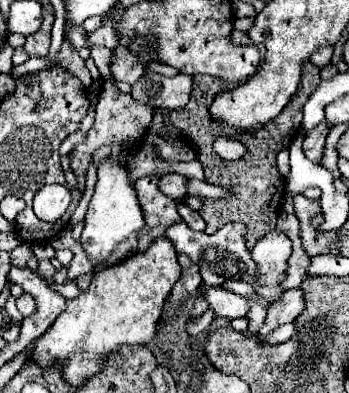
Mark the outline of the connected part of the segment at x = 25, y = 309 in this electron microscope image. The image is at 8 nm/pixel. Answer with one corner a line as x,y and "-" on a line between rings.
25,292
17,298
17,308
23,316
29,316
35,310
35,300
31,300
31,296
27,296

